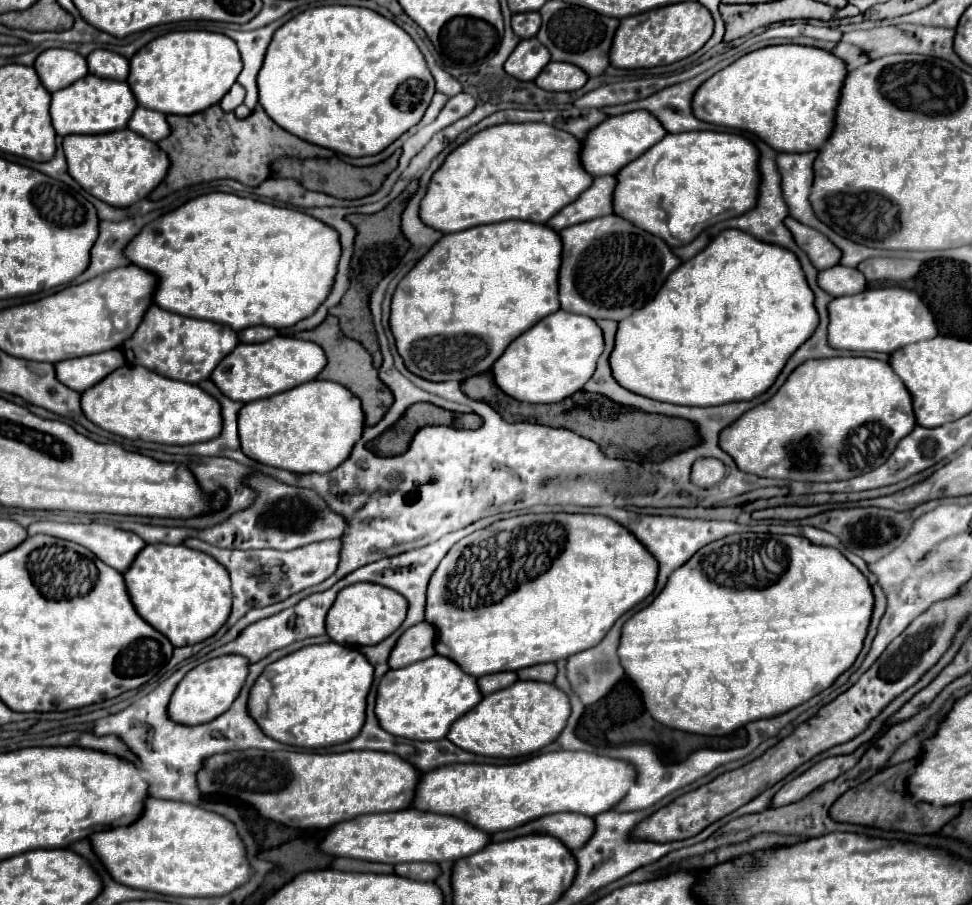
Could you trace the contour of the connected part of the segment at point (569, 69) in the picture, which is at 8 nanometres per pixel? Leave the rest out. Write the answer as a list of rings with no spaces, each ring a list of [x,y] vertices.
[[[549,62],[535,80],[539,88],[551,92],[579,90],[585,86],[585,82],[587,82],[587,74],[579,66],[569,62]]]

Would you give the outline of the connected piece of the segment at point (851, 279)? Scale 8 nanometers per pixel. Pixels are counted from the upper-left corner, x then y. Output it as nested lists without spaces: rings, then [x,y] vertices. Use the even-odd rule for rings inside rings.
[[[837,264],[833,268],[821,270],[817,274],[817,284],[831,296],[847,296],[851,292],[865,290],[865,276],[857,268]]]

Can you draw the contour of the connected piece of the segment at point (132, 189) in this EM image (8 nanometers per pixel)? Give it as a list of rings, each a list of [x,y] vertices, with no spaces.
[[[129,128],[111,134],[73,134],[63,140],[69,176],[91,196],[115,206],[125,208],[143,200],[167,174],[169,158],[151,140],[131,132]]]

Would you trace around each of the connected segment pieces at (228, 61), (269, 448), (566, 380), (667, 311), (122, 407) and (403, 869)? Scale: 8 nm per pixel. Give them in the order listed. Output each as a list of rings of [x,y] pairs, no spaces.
[[[203,30],[169,32],[159,36],[145,44],[129,62],[131,72],[127,84],[131,86],[139,106],[163,114],[197,114],[221,102],[241,72],[237,44],[225,34]]]
[[[311,380],[287,392],[243,404],[237,424],[241,450],[249,458],[297,474],[321,474],[349,458],[363,430],[363,410],[359,408],[359,400],[341,384]]]
[[[557,310],[515,338],[495,360],[491,372],[495,384],[507,396],[519,402],[551,404],[583,388],[591,372],[595,372],[599,352],[603,352],[603,334],[595,320]]]
[[[723,230],[697,256],[683,262],[675,272],[671,272],[671,276],[665,280],[663,288],[657,292],[651,304],[645,304],[643,308],[639,308],[639,312],[633,312],[631,316],[627,316],[625,320],[617,324],[615,348],[609,358],[611,374],[617,380],[617,384],[621,384],[623,388],[635,394],[659,400],[659,402],[671,402],[671,404],[683,404],[683,406],[715,406],[715,404],[727,404],[727,402],[739,402],[739,400],[753,400],[775,382],[787,358],[795,352],[795,348],[803,344],[803,340],[807,340],[807,336],[811,336],[815,328],[815,320],[817,320],[815,308],[811,308],[811,304],[813,304],[811,288],[807,288],[807,282],[803,280],[803,270],[799,268],[799,260],[795,260],[791,252],[775,244],[763,244],[761,240],[755,240],[739,230]]]
[[[123,366],[81,394],[81,408],[95,426],[129,440],[195,444],[219,434],[219,402],[195,384],[159,376],[145,366]]]
[[[397,864],[395,874],[419,882],[433,882],[439,876],[437,864]]]

